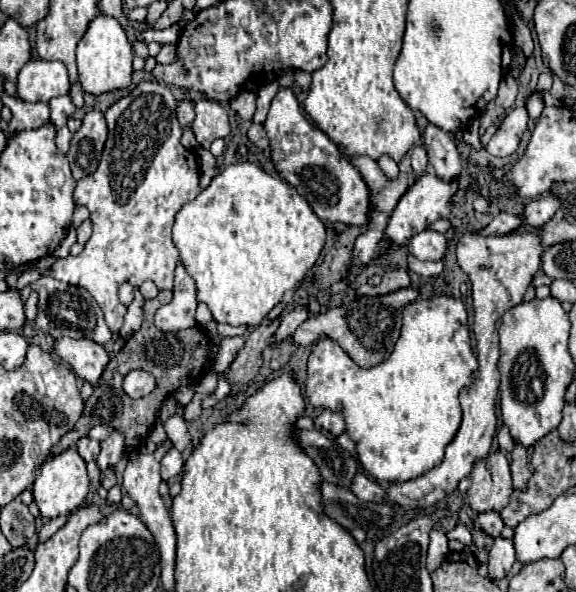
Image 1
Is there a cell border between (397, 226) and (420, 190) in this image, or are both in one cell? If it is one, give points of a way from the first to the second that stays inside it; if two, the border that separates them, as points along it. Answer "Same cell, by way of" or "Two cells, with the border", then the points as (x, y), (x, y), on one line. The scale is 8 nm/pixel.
Same cell, by way of (394, 225), (405, 211)

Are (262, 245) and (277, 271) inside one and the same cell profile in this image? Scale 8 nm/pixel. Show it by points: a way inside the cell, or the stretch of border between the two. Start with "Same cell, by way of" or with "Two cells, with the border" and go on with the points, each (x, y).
Same cell, by way of (272, 274)

